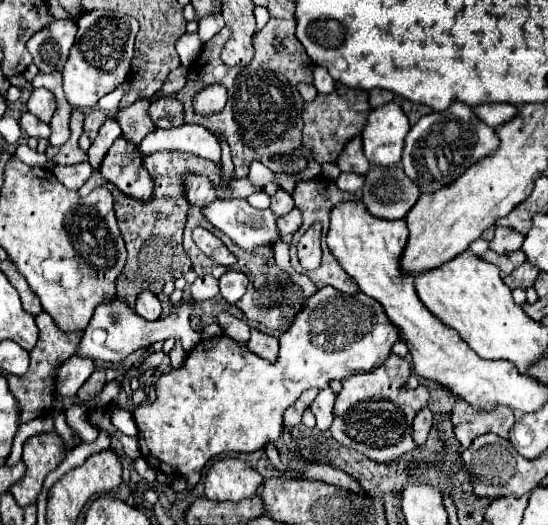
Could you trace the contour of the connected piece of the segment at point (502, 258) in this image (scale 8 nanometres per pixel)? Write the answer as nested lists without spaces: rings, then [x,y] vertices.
[[[487,250],[483,256],[481,256],[485,262],[491,262],[495,266],[499,266],[501,270],[501,276],[509,276],[517,266],[521,266],[525,262],[525,254],[521,250],[517,252],[511,252],[511,254],[497,254],[493,250]]]

